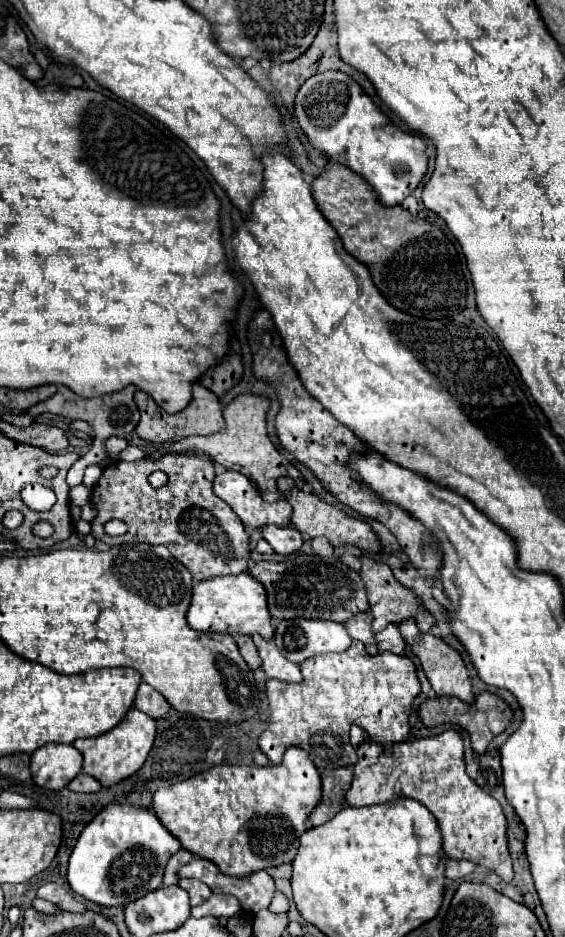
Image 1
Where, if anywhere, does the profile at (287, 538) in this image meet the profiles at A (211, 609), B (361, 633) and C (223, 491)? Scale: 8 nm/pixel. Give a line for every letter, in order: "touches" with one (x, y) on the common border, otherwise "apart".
A: apart
B: apart
C: touches (275, 525)

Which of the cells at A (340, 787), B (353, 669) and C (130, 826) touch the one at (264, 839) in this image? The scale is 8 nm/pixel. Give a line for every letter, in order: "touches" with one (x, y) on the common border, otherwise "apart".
A: touches (320, 799)
B: touches (301, 749)
C: touches (167, 829)

